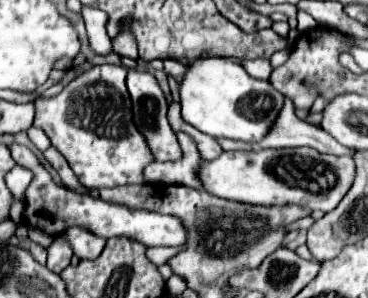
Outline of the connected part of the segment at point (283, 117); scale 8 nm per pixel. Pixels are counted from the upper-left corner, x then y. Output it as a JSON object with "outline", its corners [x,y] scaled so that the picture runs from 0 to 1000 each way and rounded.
{"outline":[[[772,326],[772,359],[755,379],[755,399],[734,426],[734,440],[696,480],[707,500],[772,500],[772,493],[853,493],[875,513],[902,520],[957,520],[951,500],[913,480],[880,433],[837,419],[815,406],[799,379],[793,332]]]}

